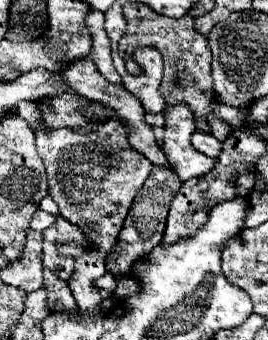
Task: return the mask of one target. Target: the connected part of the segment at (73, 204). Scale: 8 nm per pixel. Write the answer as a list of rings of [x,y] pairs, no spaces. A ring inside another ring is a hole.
[[[20,102],[16,110],[18,116],[28,120],[36,134],[36,148],[48,172],[48,190],[60,208],[60,216],[84,228],[84,232],[88,232],[88,240],[92,240],[90,252],[76,258],[76,272],[72,274],[72,280],[68,280],[72,296],[82,310],[102,314],[98,308],[102,296],[94,286],[94,280],[106,274],[104,260],[114,248],[130,204],[148,178],[152,164],[128,144],[126,128],[114,118],[110,118],[106,124],[88,124],[84,128],[46,130],[40,120],[40,110],[34,102]]]

